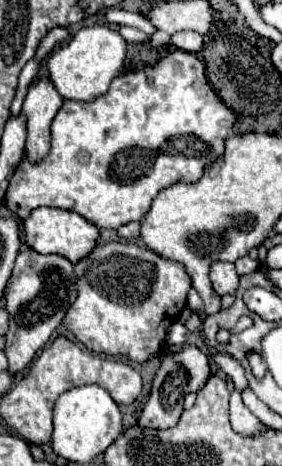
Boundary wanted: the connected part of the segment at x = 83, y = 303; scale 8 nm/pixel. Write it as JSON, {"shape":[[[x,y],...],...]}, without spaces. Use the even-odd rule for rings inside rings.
{"shape":[[[111,241],[97,245],[87,257],[73,267],[77,277],[77,299],[69,307],[63,325],[93,353],[121,355],[133,363],[145,363],[151,355],[159,355],[165,347],[165,337],[173,321],[185,309],[187,291],[191,289],[191,277],[181,263],[159,257],[157,253],[139,247],[135,243]]]}

